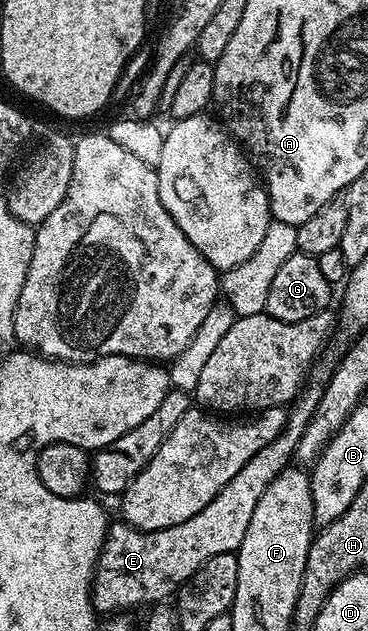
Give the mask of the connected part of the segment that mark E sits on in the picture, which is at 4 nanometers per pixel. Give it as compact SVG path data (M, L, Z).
M314 365L311 377L306 381L302 391L293 399L285 416L285 427L279 432L271 444L259 448L247 464L191 520L171 528L154 531L135 529L130 524L114 521L105 534L104 548L97 558L97 566L93 574L93 586L90 598L93 609L99 614L121 612L123 608L133 608L141 604L151 606L169 597L182 583L211 556L232 554L243 544L243 536L247 536L247 524L251 524L251 515L255 513L255 504L259 504L259 496L267 492L267 484L279 476L285 467L294 461L297 445L307 432L311 416L315 408L319 408L319 400L325 391L325 385L333 375L333 366Z

